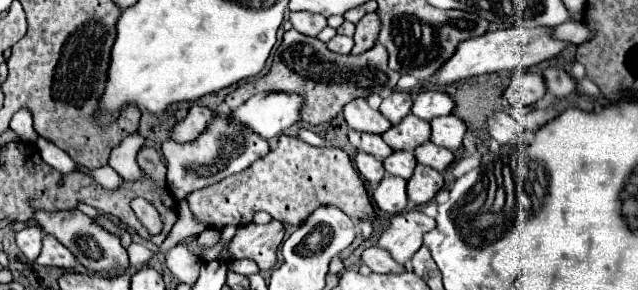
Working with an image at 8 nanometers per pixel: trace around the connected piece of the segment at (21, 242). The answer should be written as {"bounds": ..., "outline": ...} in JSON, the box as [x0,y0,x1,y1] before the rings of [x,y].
{"bounds":[16,225,42,261],"outline":[[[28,225],[20,233],[16,233],[16,243],[26,259],[34,261],[42,249],[42,229],[38,225]]]}

